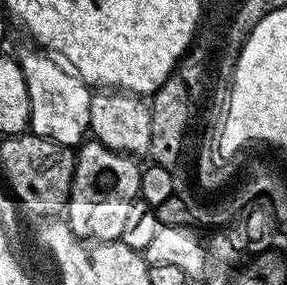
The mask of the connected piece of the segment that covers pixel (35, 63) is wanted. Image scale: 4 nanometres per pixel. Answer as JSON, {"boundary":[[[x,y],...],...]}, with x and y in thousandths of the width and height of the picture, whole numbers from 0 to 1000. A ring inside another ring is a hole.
{"boundary":[[[115,175],[59,196],[63,225],[77,232],[84,256],[84,284],[98,298],[101,456],[146,488],[174,488],[185,502],[247,523],[268,519],[303,484],[314,453],[317,309],[289,291],[254,246],[233,242],[157,175]]]}

